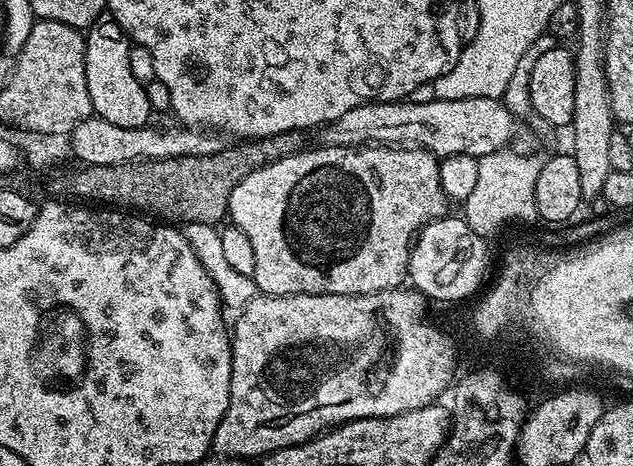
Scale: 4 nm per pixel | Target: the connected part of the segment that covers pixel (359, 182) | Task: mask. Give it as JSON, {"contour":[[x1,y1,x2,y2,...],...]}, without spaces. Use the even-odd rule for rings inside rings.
{"contour":[[317,145,314,147,314,151,306,149,298,153,298,155,283,157,283,161,275,161,263,169,255,169,255,173,243,177,243,181,239,181,239,185,235,185,235,189,231,193,228,218,231,220,232,226,243,229,243,233,247,233,252,247,255,248,255,273,251,277,257,283,258,292,262,295,370,295,376,291,391,291,400,288,407,279,409,252,412,251,417,236,421,234,421,231,428,223,434,223,436,219,442,218,448,212,445,210,451,206,451,200,446,195,441,184,441,164,438,156,433,155,430,151,423,151,419,147,402,147,400,145,362,145,359,147,322,147]]}

